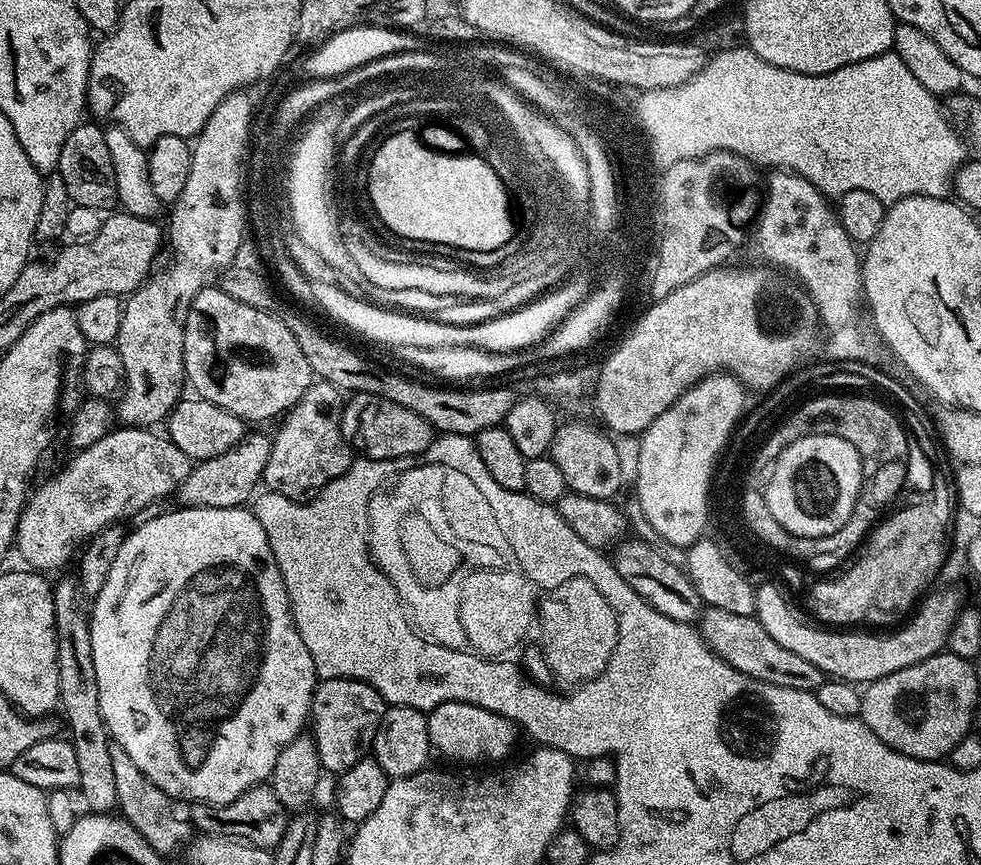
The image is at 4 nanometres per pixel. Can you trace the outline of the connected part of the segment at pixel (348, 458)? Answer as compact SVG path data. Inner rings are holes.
M314 382L306 394L298 398L295 406L284 413L279 421L280 430L272 436L270 458L264 467L262 484L267 491L307 502L313 500L327 484L346 474L352 465L354 452L340 425L345 403L341 389L333 384Z

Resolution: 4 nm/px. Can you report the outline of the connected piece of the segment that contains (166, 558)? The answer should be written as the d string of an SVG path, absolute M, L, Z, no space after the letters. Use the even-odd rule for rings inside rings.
M177 507L176 512L164 512L161 516L156 516L153 520L148 520L145 524L140 524L136 529L129 531L122 542L122 550L118 550L118 559L114 561L114 566L110 574L106 577L106 586L102 586L100 593L94 597L90 604L90 642L92 643L92 653L94 654L94 674L98 674L98 702L100 703L100 714L104 719L104 724L108 728L108 735L114 741L115 747L126 750L130 754L130 759L134 761L134 766L158 786L167 796L171 796L173 801L188 800L187 802L203 802L213 806L218 804L229 804L234 802L234 798L241 796L246 790L263 785L269 779L274 770L274 762L278 762L278 754L296 736L305 731L310 720L310 709L312 707L312 695L318 683L314 658L310 658L310 650L306 650L306 642L296 629L296 623L292 617L292 604L288 600L288 591L284 585L282 574L278 570L278 562L274 558L274 550L270 550L270 542L266 538L266 530L262 530L262 522L247 507L228 509L208 509L208 508L184 508Z

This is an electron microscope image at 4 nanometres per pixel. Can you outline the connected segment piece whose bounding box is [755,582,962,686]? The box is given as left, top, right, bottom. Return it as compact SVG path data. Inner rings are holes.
M779 583L762 584L756 588L756 619L766 626L766 634L786 646L786 650L799 654L805 662L811 662L822 670L825 677L846 680L849 684L867 686L886 674L906 670L906 666L921 664L926 658L945 651L948 635L959 618L962 609L960 596L955 589L932 590L919 601L920 613L909 624L891 630L833 630L828 626L807 624L784 601L785 589Z

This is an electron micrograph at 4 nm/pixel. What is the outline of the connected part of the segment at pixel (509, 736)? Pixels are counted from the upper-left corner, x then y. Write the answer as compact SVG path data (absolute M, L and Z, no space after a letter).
M446 702L427 713L433 753L454 762L488 762L506 757L520 732L516 724L470 703Z

